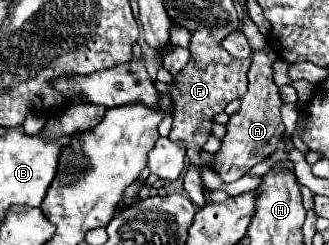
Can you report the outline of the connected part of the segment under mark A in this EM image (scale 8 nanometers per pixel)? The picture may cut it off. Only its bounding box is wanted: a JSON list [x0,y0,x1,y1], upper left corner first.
[213,46,285,184]

